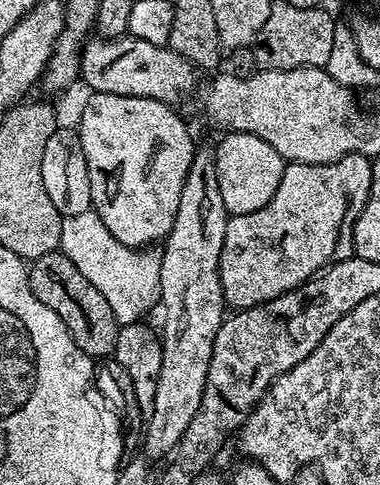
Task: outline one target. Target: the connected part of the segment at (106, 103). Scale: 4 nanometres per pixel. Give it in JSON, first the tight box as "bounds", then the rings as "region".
{"bounds":[78,93,192,249],"region":[[[92,93],[80,113],[78,132],[86,167],[89,168],[91,208],[102,219],[106,231],[131,249],[142,249],[163,242],[172,230],[174,215],[182,195],[182,183],[192,166],[192,133],[173,106],[163,101]]]}

